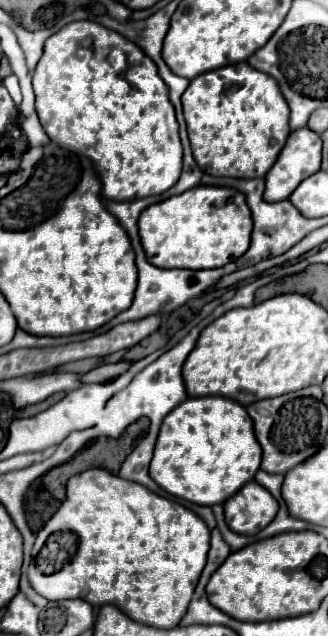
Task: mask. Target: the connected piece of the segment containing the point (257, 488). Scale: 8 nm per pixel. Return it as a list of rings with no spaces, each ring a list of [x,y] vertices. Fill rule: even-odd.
[[[253,481],[253,485],[245,485],[245,489],[241,489],[233,501],[225,501],[223,507],[225,521],[231,531],[239,535],[255,535],[273,521],[279,503],[265,487]]]

